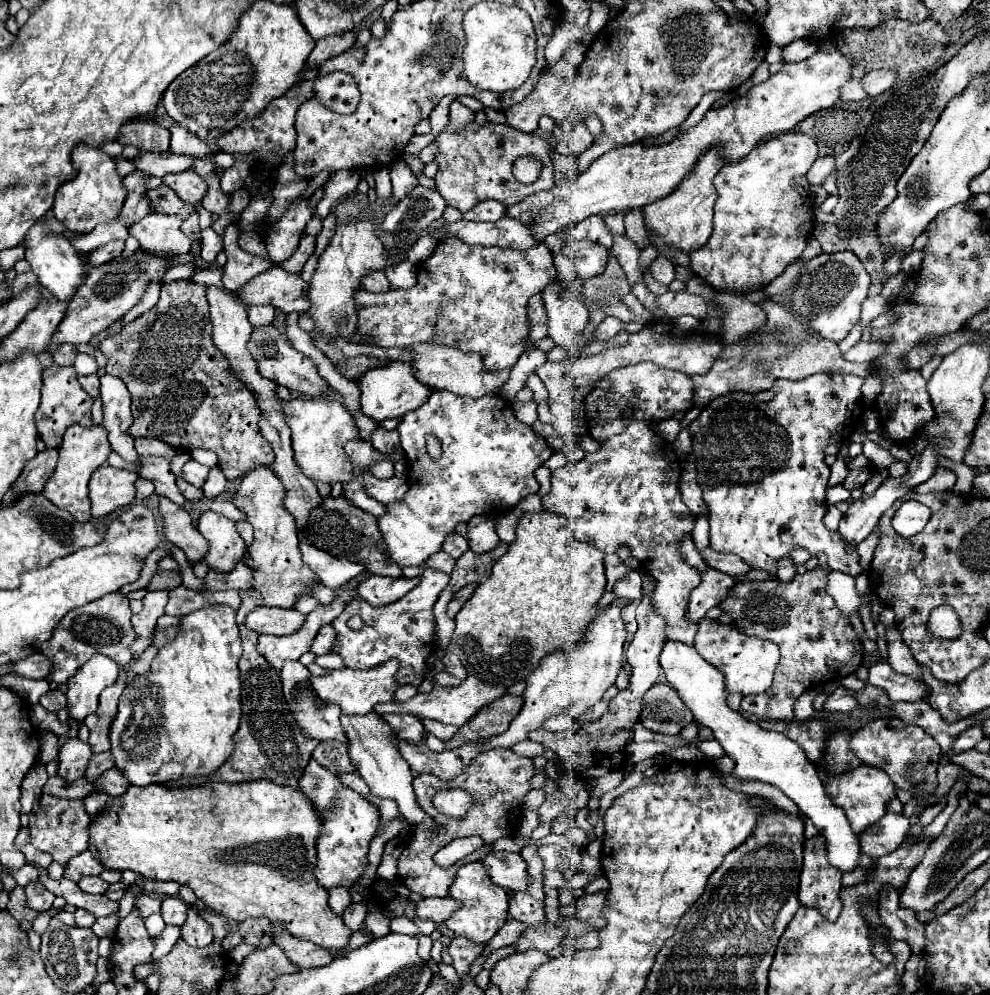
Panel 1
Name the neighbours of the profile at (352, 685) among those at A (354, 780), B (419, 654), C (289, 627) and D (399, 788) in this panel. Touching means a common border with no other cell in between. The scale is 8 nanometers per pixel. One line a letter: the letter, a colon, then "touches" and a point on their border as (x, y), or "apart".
A: apart
B: touches (378, 666)
C: apart
D: touches (356, 715)

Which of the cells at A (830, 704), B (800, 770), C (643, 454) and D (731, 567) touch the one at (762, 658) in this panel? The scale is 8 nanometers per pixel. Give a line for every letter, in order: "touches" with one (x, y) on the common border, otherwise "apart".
A: apart
B: touches (713, 666)
C: touches (695, 633)
D: apart

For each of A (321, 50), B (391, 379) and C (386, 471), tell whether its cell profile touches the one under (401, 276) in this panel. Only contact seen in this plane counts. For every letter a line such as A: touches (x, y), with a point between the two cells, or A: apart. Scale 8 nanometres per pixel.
A: apart
B: apart
C: apart

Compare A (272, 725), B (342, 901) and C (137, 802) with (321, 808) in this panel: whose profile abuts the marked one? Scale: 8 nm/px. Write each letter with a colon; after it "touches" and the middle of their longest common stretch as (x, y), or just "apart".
A: touches (303, 772)
B: touches (338, 886)
C: touches (316, 840)

